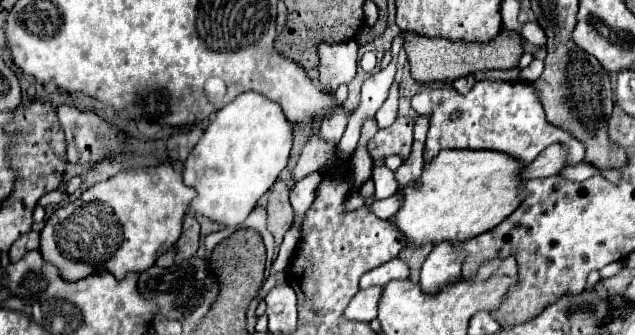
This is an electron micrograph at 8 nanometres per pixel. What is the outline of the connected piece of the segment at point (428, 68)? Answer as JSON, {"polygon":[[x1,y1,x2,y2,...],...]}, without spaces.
{"polygon":[[503,31,489,43,465,43,465,41,449,41,441,37,425,37,417,33,405,33,405,51,407,59,411,63,411,77,419,83,431,83,431,81,443,81,453,83,459,77,465,77,475,71,483,69,511,69,519,65,519,59,523,55,521,47,521,35,513,31]]}

